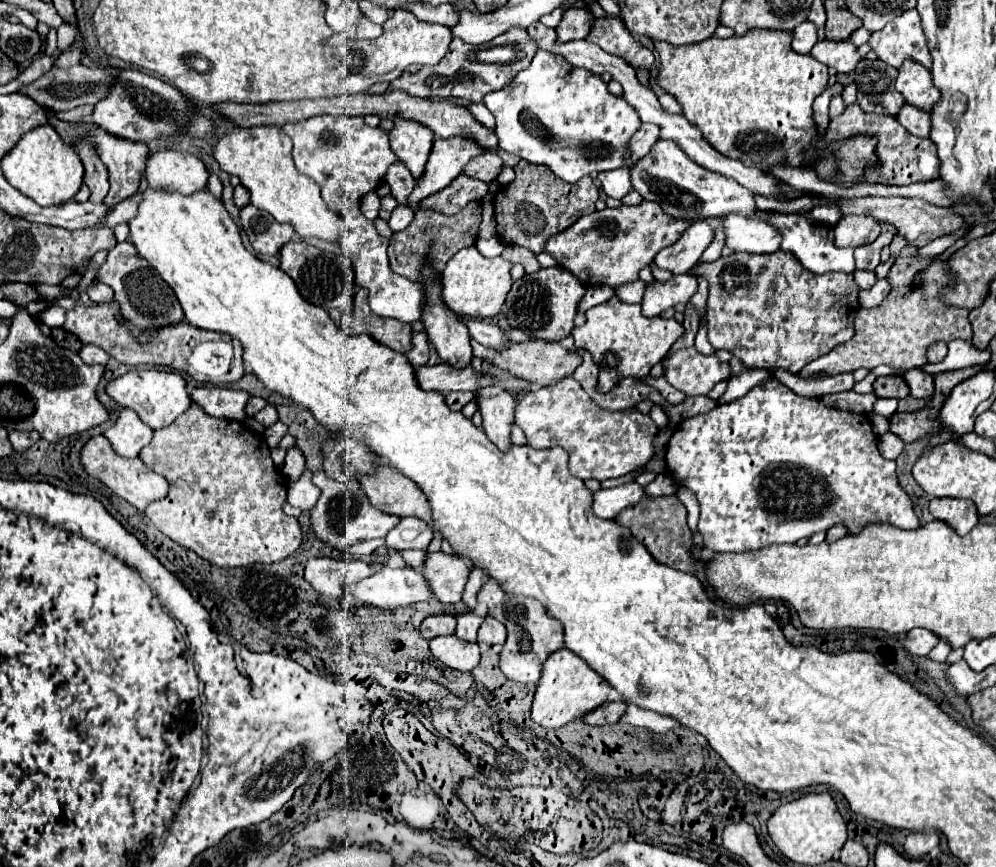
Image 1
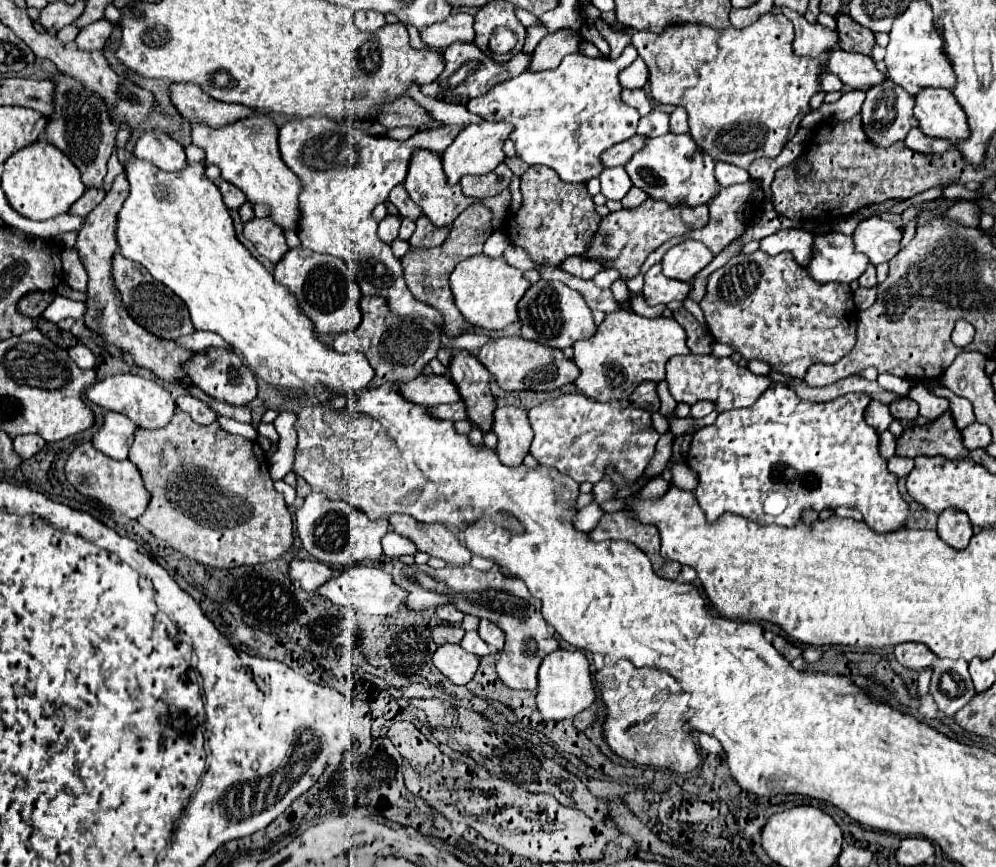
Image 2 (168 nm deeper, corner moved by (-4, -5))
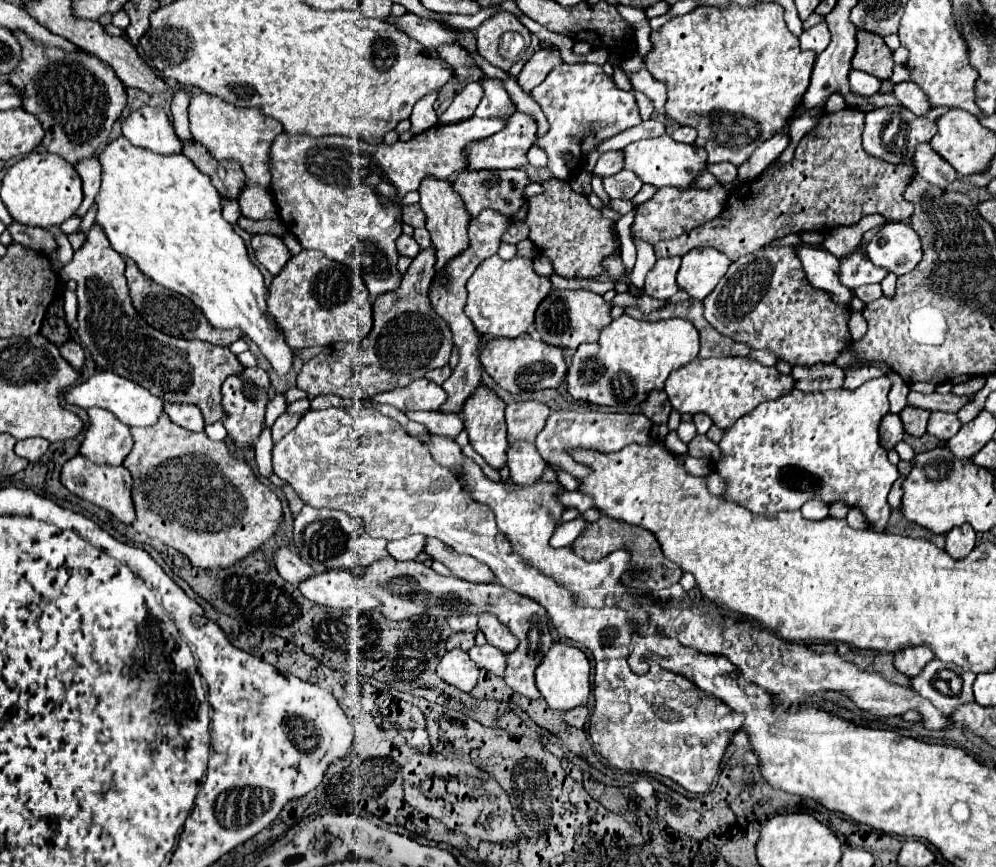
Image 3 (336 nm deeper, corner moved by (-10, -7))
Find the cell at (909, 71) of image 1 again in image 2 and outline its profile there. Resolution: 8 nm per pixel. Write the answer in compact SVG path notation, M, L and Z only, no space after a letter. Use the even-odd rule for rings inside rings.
M922 90L920 98L916 98L914 114L920 122L920 130L930 138L942 138L952 146L958 146L970 136L966 112L958 106L950 90Z

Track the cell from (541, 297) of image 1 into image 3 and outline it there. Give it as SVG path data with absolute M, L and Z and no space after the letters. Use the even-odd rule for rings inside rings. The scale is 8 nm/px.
M552 290L536 312L536 332L538 336L558 348L578 348L582 342L598 342L600 330L612 322L612 304L600 294L586 290Z

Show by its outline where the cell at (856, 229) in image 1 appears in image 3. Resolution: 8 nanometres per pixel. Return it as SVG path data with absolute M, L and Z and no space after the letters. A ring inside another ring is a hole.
M888 222L866 244L868 258L888 272L906 274L922 258L922 244L912 226L904 222Z

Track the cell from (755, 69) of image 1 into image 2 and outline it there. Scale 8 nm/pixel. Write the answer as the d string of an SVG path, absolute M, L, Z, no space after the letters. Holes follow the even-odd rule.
M766 12L754 24L750 24L746 28L728 26L728 30L716 30L716 28L700 26L700 24L682 24L682 26L680 24L670 24L662 34L656 34L656 32L650 32L650 30L636 32L632 28L626 28L626 34L632 36L632 44L638 50L638 56L644 58L644 62L648 64L648 70L650 70L648 80L650 80L652 98L660 104L672 104L672 106L686 108L688 122L690 122L690 136L696 140L696 144L706 154L710 154L714 160L728 162L728 164L734 164L734 166L740 166L740 168L748 168L756 158L762 158L762 156L774 158L782 152L784 144L798 132L800 120L810 112L808 102L818 92L818 86L820 86L820 62L816 58L800 58L792 52L792 22L782 12Z

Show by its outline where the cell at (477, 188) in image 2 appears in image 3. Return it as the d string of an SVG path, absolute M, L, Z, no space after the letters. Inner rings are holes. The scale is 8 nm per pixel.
M474 170L474 172L462 172L458 180L452 184L454 190L460 194L460 198L466 204L466 210L476 216L484 208L492 208L502 212L504 216L514 216L518 208L522 206L524 198L524 186L528 184L528 174L524 170Z

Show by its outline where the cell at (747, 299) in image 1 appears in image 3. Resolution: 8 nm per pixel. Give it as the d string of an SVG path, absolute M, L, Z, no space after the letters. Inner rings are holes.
M762 248L754 254L746 254L732 262L728 272L716 284L716 288L706 296L704 318L724 336L750 346L752 350L772 352L778 360L790 366L812 368L814 364L834 364L842 350L850 344L850 306L834 304L826 292L814 288L802 270L802 264L792 248Z

